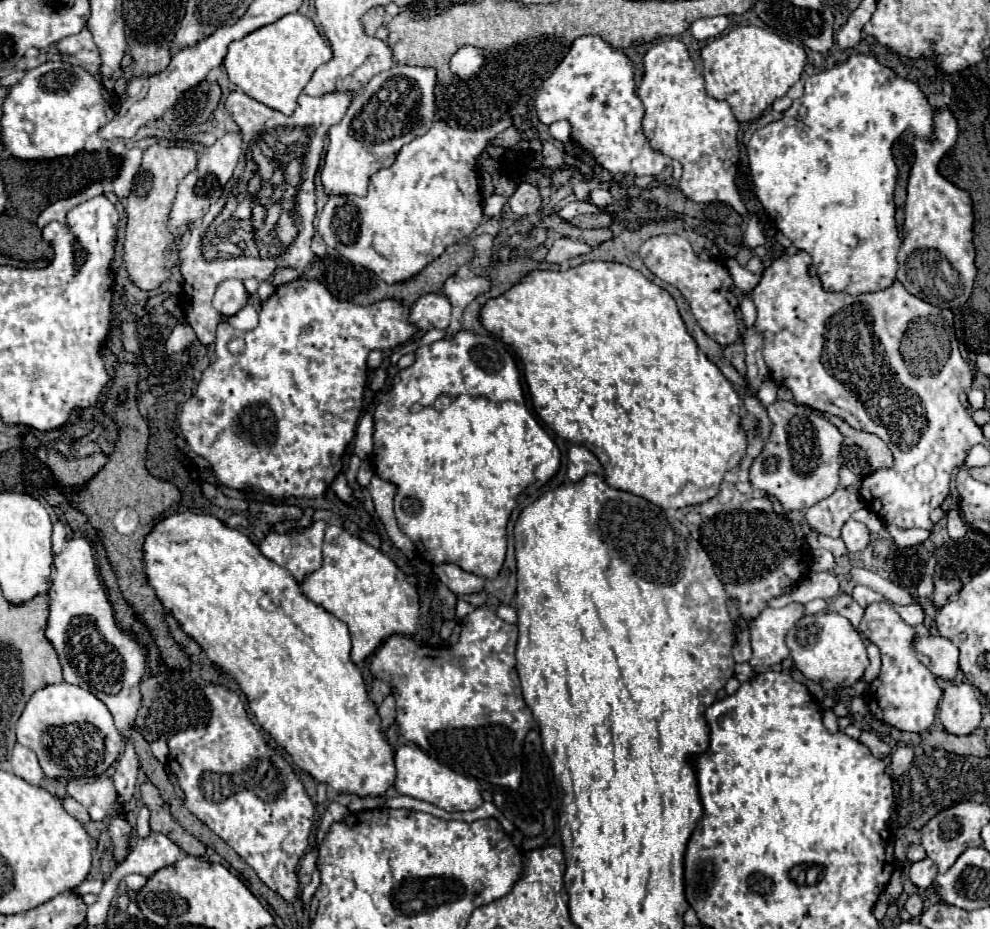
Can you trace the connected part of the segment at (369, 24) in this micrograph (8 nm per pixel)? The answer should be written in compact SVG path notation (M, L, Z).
M373 7L363 15L363 27L367 35L375 35L377 29L385 23L385 9L383 7Z

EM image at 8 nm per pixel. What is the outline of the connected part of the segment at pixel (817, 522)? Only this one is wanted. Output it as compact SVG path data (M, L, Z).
M839 487L833 495L819 501L817 505L809 507L807 523L811 529L819 531L821 535L839 539L843 523L851 517L853 511L863 507L863 497L859 493L851 493Z

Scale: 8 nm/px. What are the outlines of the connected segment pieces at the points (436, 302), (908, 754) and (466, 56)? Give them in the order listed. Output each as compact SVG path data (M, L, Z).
M427 293L417 299L417 303L411 307L409 321L423 331L429 329L447 329L451 315L451 303L449 299L439 293Z
M901 745L893 751L891 755L891 771L893 775L901 775L913 761L913 747L911 745Z
M461 47L451 57L451 71L455 71L455 75L461 79L477 75L481 65L483 65L483 51L477 47Z

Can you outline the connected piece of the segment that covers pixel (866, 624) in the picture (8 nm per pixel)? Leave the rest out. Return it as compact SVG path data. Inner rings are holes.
M879 601L871 603L865 609L865 615L857 627L857 631L881 651L881 673L879 677L869 685L869 691L865 693L865 699L869 703L869 709L875 719L889 723L897 727L899 731L913 731L923 733L933 725L937 703L943 695L937 679L925 667L915 653L915 637L919 635L919 629L905 623L899 613L895 611L891 601Z

